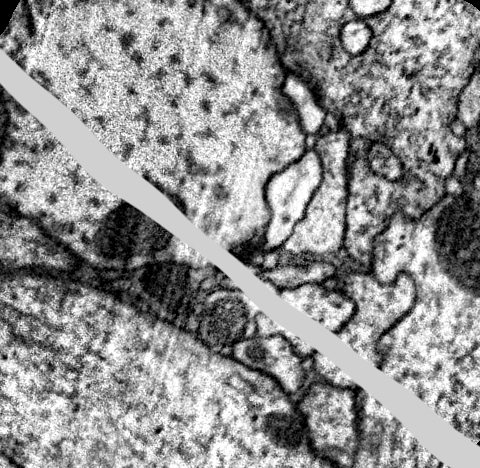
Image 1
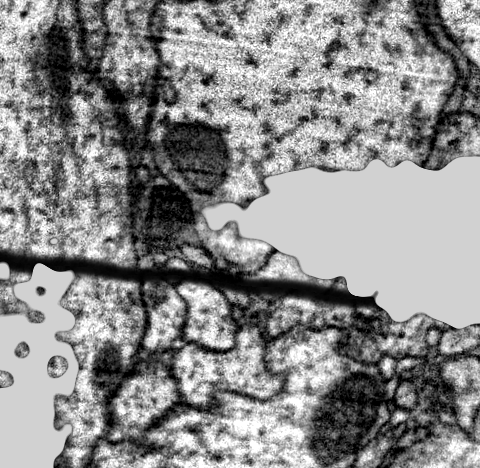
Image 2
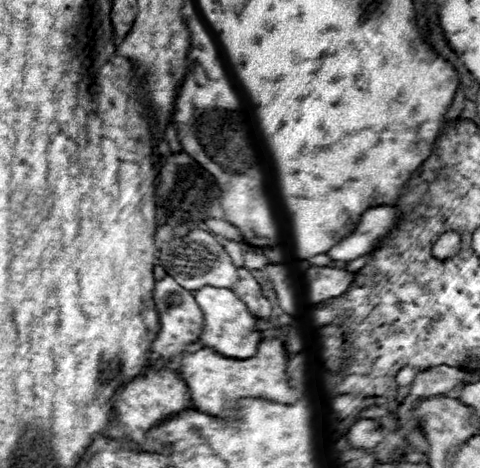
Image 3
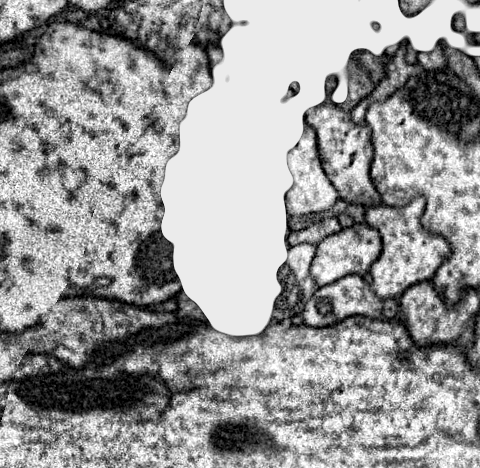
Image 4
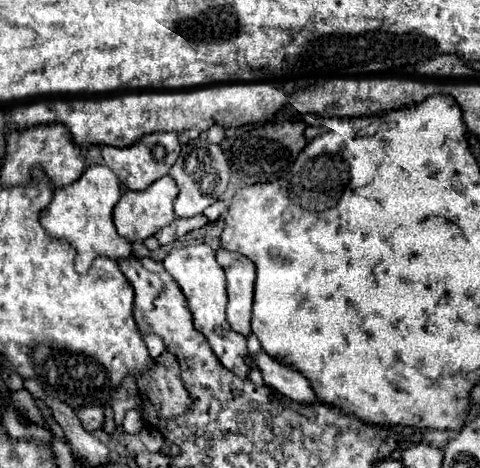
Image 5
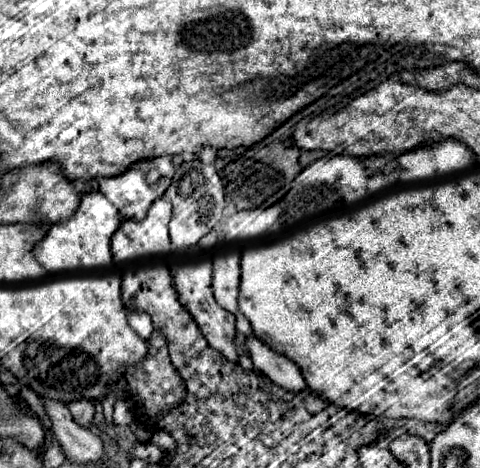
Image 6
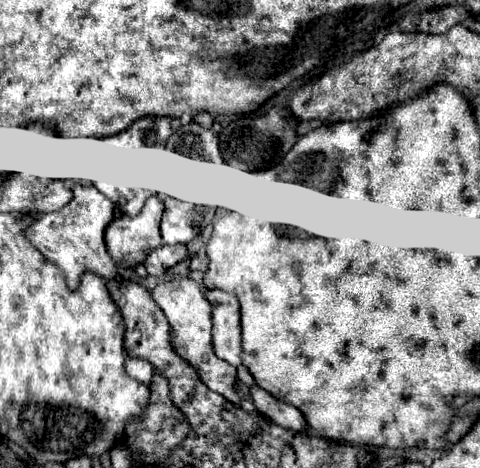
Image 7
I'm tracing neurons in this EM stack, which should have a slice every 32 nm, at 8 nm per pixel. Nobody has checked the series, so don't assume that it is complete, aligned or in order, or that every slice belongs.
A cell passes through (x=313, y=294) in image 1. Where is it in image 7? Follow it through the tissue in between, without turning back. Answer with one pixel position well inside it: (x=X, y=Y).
(x=128, y=241)

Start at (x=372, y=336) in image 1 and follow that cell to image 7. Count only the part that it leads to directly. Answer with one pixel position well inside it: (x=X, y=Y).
(x=72, y=238)

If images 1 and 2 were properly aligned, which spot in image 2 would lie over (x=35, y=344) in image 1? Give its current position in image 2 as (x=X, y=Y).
(x=48, y=137)

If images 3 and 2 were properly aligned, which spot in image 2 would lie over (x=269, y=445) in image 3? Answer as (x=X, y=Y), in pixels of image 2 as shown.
(x=252, y=441)

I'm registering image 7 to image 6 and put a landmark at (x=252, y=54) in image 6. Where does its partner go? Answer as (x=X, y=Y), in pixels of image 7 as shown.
(x=251, y=26)

